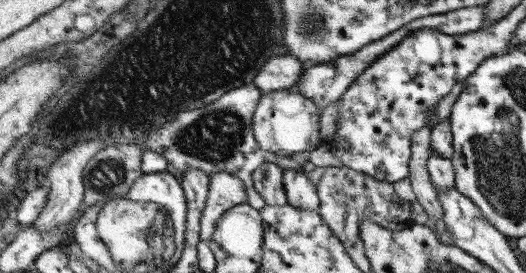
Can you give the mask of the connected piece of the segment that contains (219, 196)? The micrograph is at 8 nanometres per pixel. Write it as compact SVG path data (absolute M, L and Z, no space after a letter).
M230 173L212 175L207 206L201 221L201 239L210 242L220 217L230 208L247 201L246 183L240 177Z

